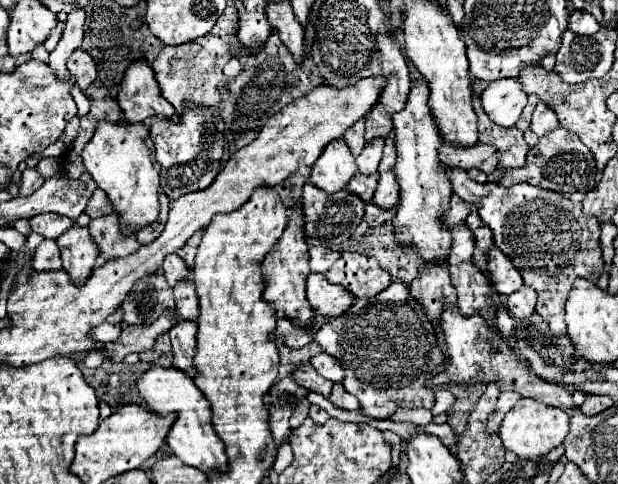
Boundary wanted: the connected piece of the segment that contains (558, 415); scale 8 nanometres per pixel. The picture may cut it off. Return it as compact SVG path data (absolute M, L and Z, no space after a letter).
M521 398L503 418L499 434L507 450L515 452L519 458L539 458L557 448L569 432L569 416L561 408L541 404L533 398Z

